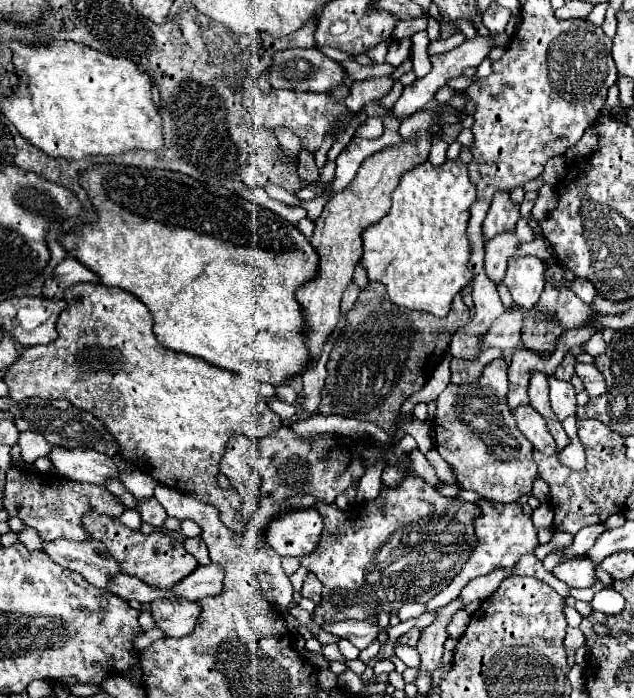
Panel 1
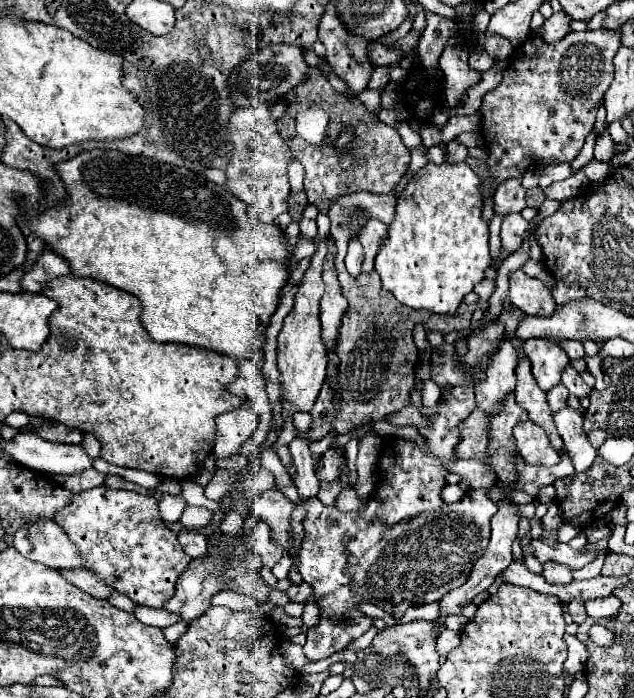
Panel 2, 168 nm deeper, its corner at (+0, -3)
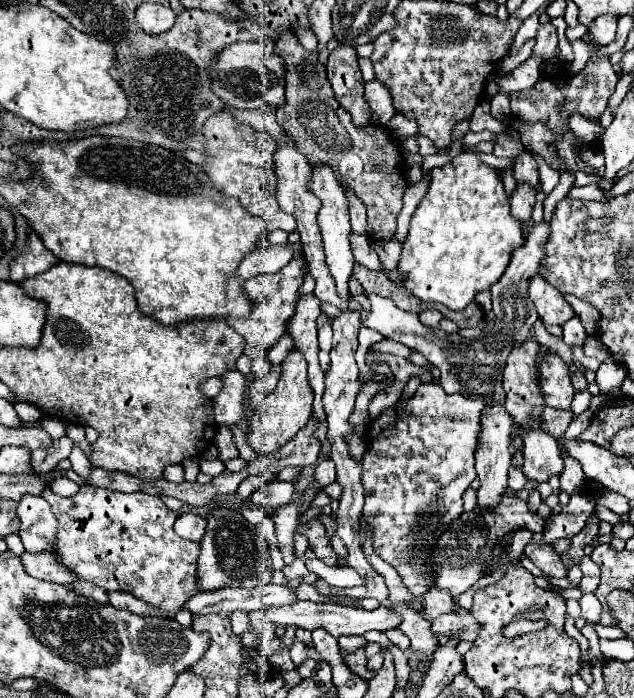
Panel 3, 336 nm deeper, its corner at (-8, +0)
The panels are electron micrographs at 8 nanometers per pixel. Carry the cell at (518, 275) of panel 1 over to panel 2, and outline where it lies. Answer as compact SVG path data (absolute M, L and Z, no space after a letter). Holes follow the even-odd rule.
M520 269L510 273L510 303L524 315L550 317L556 311L556 303L546 285L534 277L524 275Z

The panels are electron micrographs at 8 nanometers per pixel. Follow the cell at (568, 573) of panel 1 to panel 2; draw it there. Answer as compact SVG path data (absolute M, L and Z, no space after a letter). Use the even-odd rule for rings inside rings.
M552 561L544 563L542 567L544 567L542 575L544 575L544 579L548 583L564 583L564 585L572 583L572 569L568 569L568 567L560 565L560 563L552 563Z

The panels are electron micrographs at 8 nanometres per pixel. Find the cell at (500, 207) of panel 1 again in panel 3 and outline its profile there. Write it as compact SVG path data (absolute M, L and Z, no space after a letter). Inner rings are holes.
M522 152L518 158L516 158L516 164L514 164L514 178L516 182L528 182L530 186L534 186L534 190L538 190L540 186L540 180L538 180L538 164L536 160L532 158L530 152Z

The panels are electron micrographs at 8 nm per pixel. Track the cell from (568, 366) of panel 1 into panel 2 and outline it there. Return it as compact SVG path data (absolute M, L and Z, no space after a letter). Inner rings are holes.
M556 385L556 389L550 389L546 393L546 399L548 399L548 405L552 409L552 415L556 415L562 407L566 407L566 401L568 401L568 391L564 389L564 385Z

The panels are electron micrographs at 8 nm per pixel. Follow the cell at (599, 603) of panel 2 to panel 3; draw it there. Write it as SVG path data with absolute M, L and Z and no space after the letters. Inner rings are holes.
M584 594L580 600L580 608L582 608L582 618L590 624L600 620L602 614L602 604L598 602L598 598L594 594Z

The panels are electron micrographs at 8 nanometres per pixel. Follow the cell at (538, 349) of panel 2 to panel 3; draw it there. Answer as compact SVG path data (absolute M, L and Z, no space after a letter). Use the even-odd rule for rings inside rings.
M552 352L542 354L540 364L540 386L546 398L546 404L552 408L570 408L574 388L570 382L568 364Z

